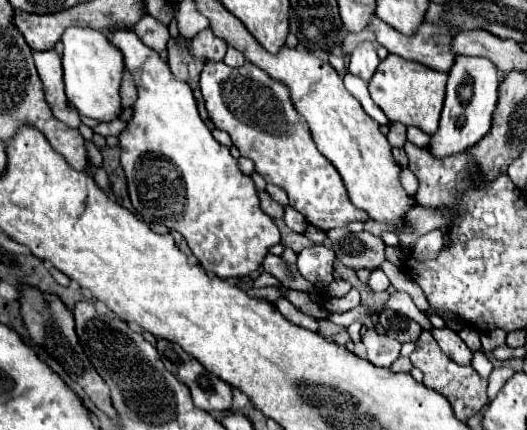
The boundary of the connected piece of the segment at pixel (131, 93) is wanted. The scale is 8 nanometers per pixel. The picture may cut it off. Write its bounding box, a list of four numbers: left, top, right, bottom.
[119,70,137,108]

